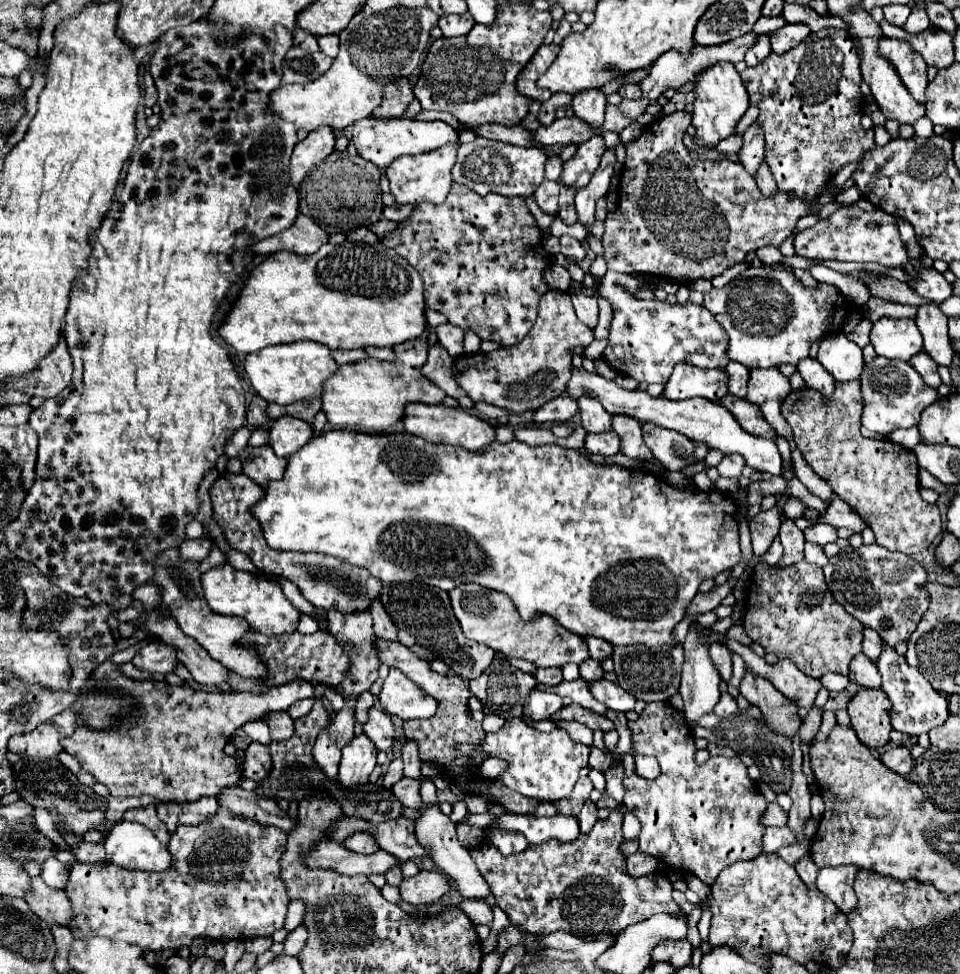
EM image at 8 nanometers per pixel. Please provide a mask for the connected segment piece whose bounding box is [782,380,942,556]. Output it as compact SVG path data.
M858 380L836 382L832 398L822 398L812 388L792 390L782 404L782 414L792 426L806 462L860 514L866 526L874 530L880 546L912 556L926 550L942 532L938 506L924 502L920 496L914 452L890 440L870 440L860 434L862 396Z

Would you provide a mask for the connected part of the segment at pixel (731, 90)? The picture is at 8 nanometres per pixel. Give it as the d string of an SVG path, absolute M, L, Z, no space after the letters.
M720 62L714 68L706 70L702 76L698 76L694 90L698 94L694 100L694 116L692 116L692 126L696 128L696 144L698 148L710 150L716 148L720 140L736 134L738 120L750 106L748 94L744 84L740 82L740 74L730 62Z

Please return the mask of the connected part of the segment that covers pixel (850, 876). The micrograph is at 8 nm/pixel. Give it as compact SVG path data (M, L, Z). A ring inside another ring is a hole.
M856 866L820 868L816 888L820 888L820 892L828 896L842 914L850 914L858 904L858 898L852 890L856 872L858 872Z

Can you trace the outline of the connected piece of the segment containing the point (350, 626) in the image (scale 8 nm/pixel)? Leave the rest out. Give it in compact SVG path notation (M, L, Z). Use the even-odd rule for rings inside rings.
M330 610L328 612L328 622L330 622L330 632L334 634L334 638L342 644L342 646L350 646L346 650L348 658L350 658L350 668L348 674L344 676L344 682L340 682L340 686L334 686L334 690L344 698L344 702L356 702L356 698L370 690L372 682L378 678L378 654L376 654L376 634L372 630L372 616L368 612L358 612L358 614L340 614L338 610Z

